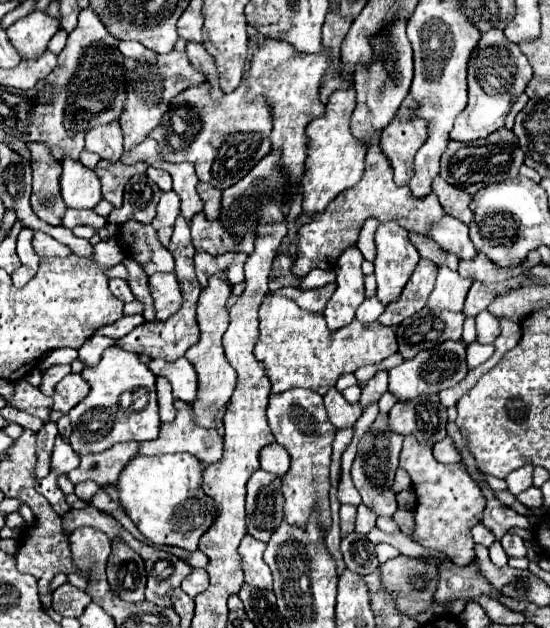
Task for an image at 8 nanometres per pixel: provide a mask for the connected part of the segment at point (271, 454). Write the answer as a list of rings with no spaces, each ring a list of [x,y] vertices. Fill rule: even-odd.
[[[270,443],[260,451],[260,467],[268,473],[282,477],[290,469],[290,455],[278,443]]]

